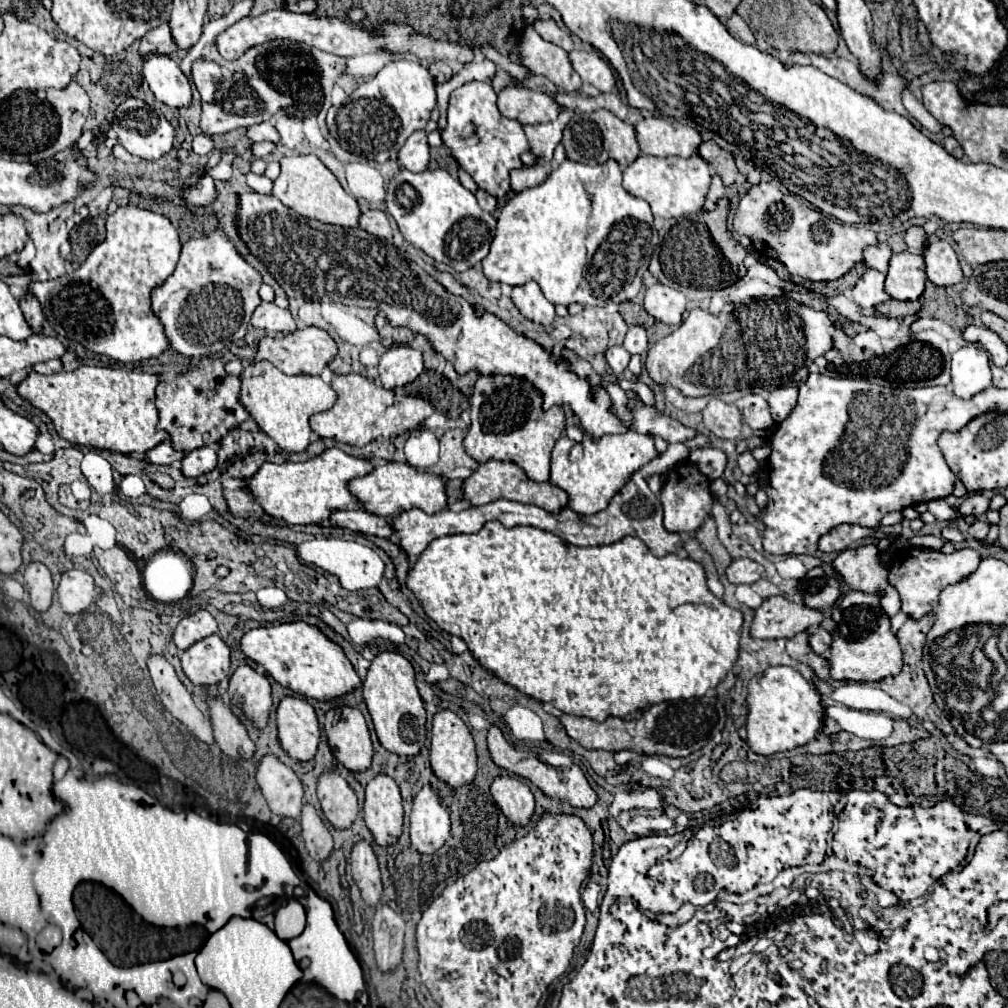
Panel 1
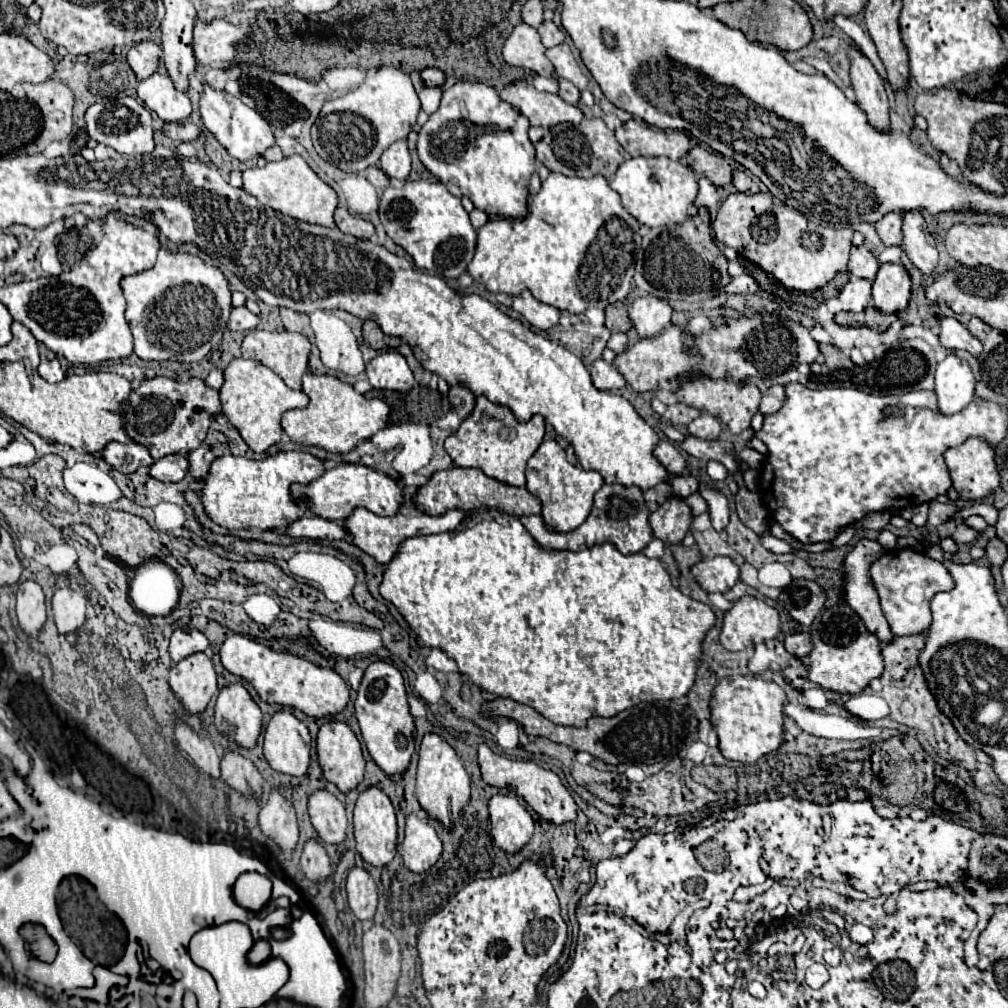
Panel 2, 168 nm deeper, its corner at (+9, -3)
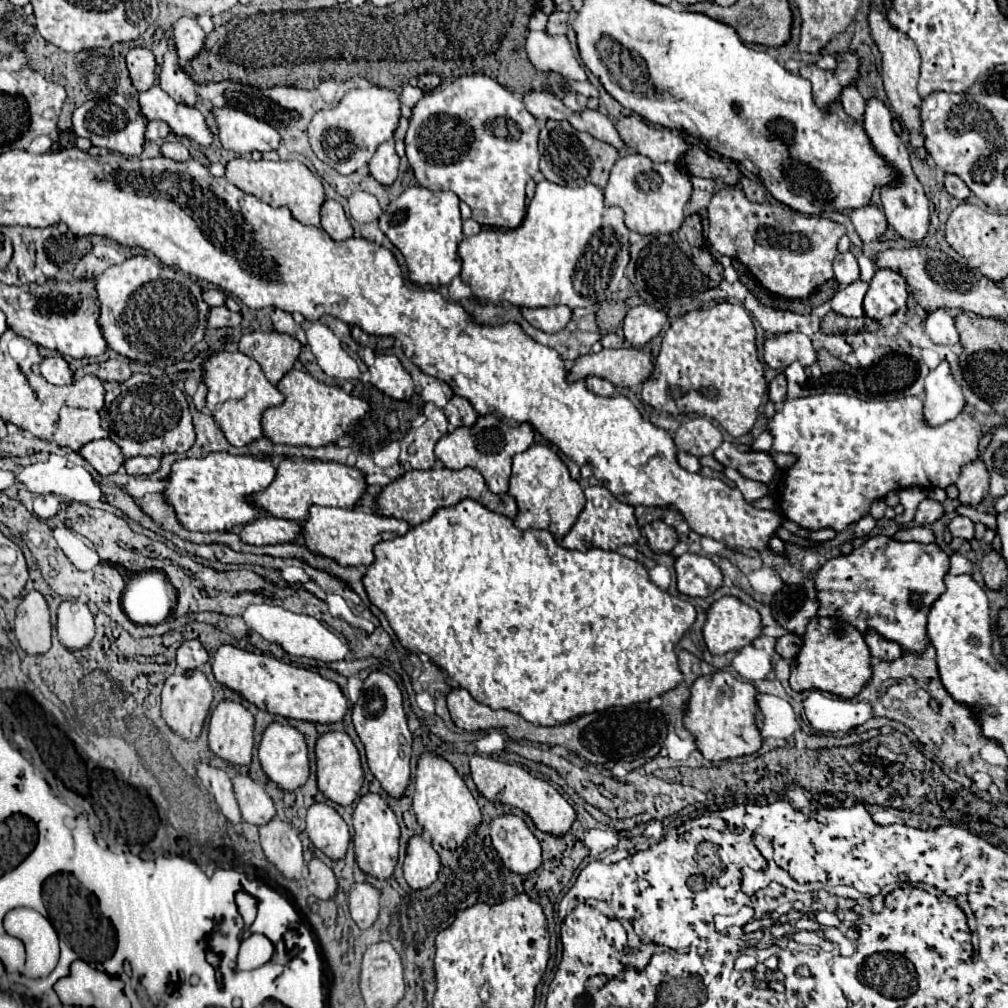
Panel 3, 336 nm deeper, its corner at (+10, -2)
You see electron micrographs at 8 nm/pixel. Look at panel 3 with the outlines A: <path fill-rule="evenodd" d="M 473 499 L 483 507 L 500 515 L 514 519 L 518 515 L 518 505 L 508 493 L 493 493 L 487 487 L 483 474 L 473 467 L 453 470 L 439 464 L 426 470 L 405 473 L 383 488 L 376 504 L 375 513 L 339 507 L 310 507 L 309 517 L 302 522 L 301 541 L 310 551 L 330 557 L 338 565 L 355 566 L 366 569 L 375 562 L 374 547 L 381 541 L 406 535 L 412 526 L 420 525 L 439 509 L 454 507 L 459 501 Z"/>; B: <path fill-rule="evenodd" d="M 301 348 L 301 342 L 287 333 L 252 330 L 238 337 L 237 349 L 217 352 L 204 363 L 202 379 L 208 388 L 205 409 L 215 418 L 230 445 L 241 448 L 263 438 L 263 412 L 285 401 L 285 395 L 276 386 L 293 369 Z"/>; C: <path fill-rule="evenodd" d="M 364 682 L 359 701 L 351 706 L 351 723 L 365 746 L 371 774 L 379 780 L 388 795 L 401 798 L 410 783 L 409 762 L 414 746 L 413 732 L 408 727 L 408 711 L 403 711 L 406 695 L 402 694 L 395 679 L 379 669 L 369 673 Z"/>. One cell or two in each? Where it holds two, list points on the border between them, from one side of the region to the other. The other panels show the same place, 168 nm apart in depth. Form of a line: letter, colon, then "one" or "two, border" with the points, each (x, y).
A: two, border (376, 512), (387, 516), (396, 516), (412, 525)
B: two, border (236, 349), (250, 356), (258, 364), (262, 372), (276, 385)
C: one

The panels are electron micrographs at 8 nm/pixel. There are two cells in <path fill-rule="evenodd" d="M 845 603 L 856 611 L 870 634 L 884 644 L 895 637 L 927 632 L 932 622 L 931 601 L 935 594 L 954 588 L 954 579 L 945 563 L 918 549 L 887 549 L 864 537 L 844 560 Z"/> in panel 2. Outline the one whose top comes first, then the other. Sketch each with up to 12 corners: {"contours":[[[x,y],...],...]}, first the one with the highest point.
{"contours":[[[878,541],[854,542],[844,560],[843,600],[870,634],[889,645],[890,630],[868,576],[885,554]],[[886,549],[868,576],[895,637],[927,632],[945,563]]]}

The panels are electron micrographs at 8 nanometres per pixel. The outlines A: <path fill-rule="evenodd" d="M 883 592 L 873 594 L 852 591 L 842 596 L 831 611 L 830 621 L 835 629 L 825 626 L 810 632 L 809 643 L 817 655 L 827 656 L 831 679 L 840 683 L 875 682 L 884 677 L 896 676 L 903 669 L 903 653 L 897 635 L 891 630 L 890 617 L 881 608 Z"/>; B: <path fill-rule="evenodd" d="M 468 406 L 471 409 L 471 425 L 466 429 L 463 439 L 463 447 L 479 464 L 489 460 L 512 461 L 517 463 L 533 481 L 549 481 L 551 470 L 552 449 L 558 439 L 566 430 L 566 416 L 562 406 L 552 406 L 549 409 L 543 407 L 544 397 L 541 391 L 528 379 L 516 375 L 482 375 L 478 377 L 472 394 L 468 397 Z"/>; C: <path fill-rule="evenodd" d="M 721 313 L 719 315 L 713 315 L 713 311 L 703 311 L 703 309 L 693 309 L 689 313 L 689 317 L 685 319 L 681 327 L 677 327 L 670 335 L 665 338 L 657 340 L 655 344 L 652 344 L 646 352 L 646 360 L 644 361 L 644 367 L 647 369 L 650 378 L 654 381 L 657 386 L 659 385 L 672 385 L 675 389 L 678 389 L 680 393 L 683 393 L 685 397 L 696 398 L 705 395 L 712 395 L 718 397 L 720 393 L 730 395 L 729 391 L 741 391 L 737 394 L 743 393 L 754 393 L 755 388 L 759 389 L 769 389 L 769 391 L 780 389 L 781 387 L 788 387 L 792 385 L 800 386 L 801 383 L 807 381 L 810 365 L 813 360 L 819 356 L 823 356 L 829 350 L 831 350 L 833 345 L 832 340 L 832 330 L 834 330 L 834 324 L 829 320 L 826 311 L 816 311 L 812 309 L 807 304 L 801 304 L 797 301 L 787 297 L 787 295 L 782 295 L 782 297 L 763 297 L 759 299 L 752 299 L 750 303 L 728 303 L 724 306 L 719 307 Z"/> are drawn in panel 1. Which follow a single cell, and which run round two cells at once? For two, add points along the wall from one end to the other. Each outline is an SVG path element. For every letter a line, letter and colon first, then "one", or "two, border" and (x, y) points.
A: two, border (831, 629), (832, 642), (828, 648), (827, 655)
B: one
C: one

